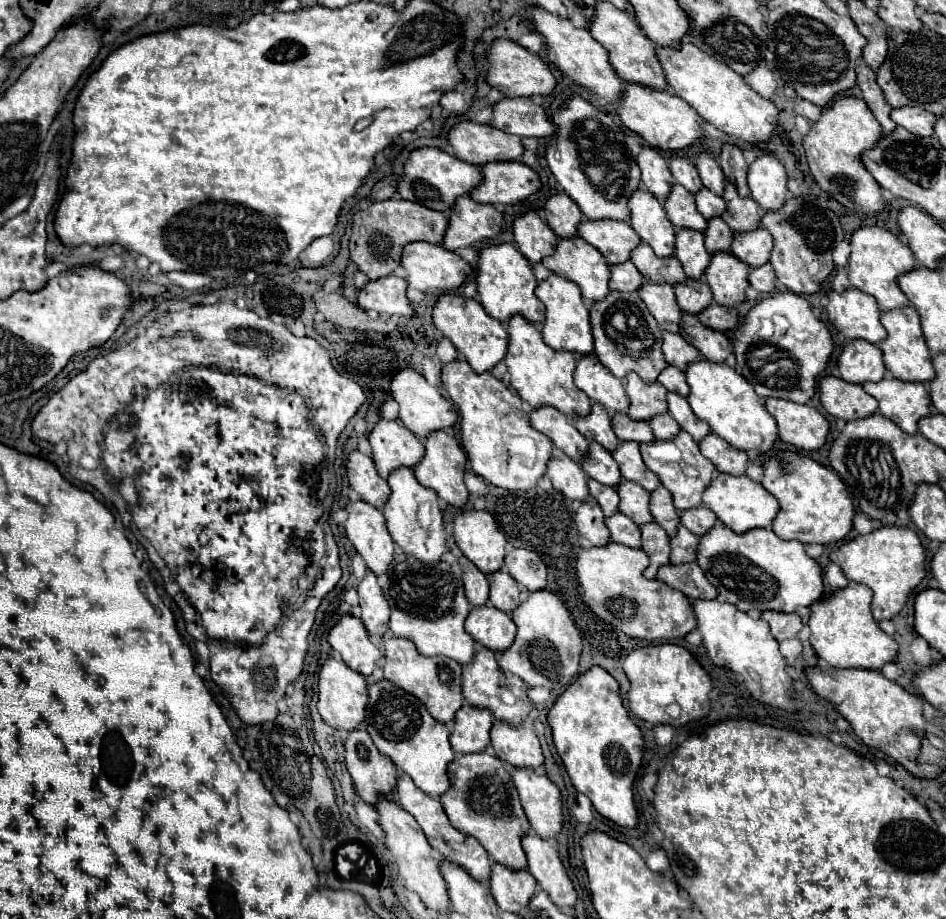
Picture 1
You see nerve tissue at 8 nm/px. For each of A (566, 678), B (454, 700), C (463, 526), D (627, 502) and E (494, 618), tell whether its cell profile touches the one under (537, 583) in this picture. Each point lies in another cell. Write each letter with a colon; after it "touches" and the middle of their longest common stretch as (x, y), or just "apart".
A: touches (536, 590)
B: apart
C: touches (505, 557)
D: apart
E: apart

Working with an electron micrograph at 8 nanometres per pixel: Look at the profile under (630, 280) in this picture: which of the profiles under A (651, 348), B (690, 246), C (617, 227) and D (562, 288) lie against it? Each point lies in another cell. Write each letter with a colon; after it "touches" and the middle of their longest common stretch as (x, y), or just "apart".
A: touches (623, 292)
B: apart
C: touches (619, 264)
D: apart

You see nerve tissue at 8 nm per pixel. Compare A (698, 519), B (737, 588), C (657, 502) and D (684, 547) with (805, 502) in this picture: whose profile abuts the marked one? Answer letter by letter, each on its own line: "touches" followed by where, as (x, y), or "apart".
A: apart
B: touches (784, 538)
C: apart
D: apart

